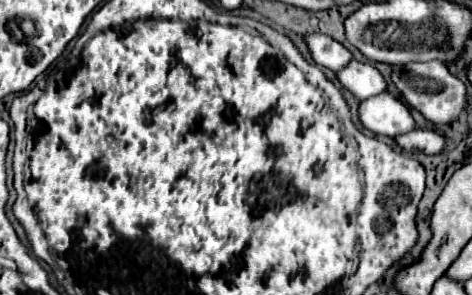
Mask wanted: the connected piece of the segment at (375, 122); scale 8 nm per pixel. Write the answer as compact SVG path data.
M390 93L376 95L360 103L360 121L366 129L378 135L404 135L416 129L416 121L408 105Z

